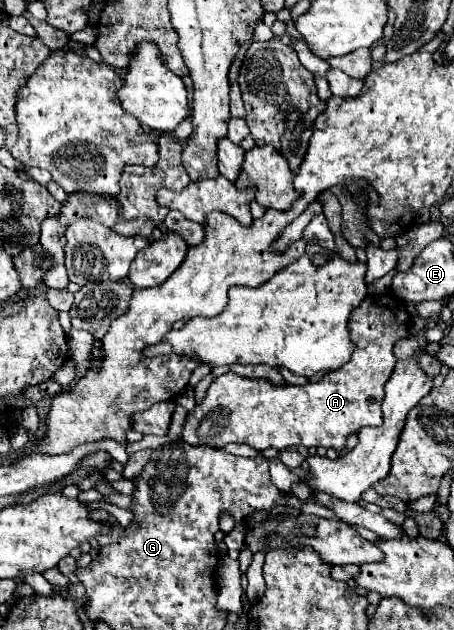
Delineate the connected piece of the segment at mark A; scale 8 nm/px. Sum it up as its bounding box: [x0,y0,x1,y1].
[182,293,408,451]

